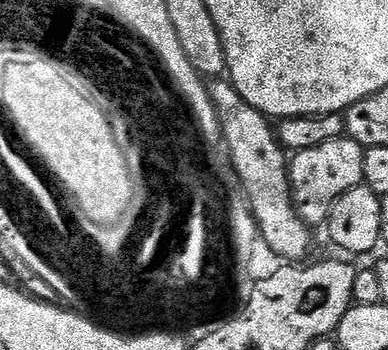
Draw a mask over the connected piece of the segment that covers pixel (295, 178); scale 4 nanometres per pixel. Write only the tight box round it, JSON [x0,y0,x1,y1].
[288,135,364,226]

